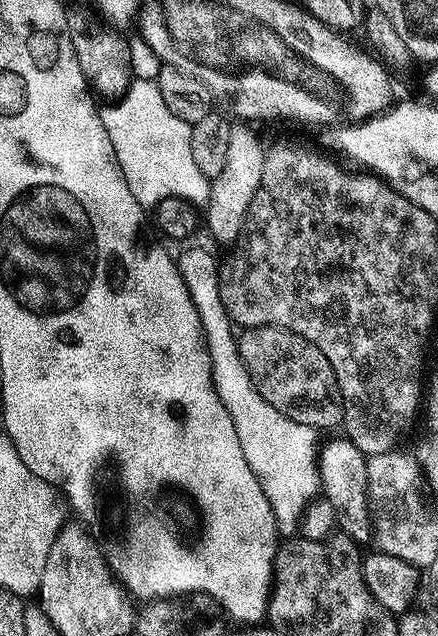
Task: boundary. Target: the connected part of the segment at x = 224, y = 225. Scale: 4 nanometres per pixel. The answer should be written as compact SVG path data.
M243 122L230 125L229 150L225 150L225 164L221 166L221 174L217 174L211 181L209 198L205 205L207 211L207 228L211 236L219 244L230 245L243 230L243 223L249 212L253 194L261 184L261 170L263 169L264 153L259 152L255 145L255 132Z

